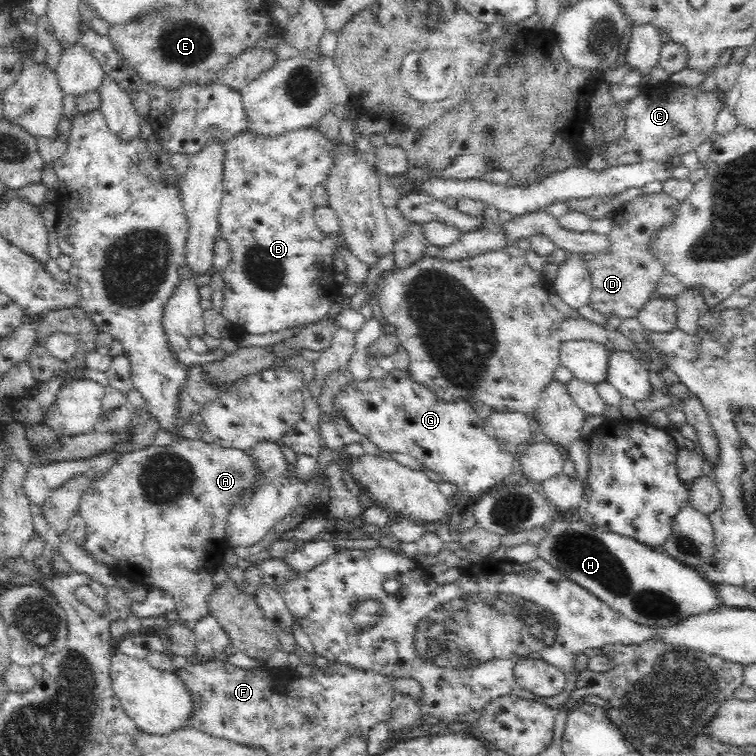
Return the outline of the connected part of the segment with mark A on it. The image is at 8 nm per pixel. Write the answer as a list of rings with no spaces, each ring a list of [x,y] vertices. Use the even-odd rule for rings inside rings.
[[[179,439],[171,446],[154,444],[118,455],[80,497],[78,511],[86,522],[82,552],[94,562],[108,566],[115,576],[125,574],[148,588],[164,590],[174,599],[178,620],[193,626],[209,615],[207,594],[214,587],[212,570],[221,565],[222,554],[228,550],[226,518],[232,506],[266,484],[252,455],[250,449],[220,447],[201,439]]]

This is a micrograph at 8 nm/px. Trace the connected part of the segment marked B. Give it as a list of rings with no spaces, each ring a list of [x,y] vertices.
[[[316,127],[273,137],[244,132],[223,143],[224,194],[218,212],[219,238],[228,242],[231,260],[221,272],[224,284],[221,314],[247,335],[265,335],[316,323],[331,312],[336,297],[341,295],[332,261],[337,258],[335,252],[346,246],[340,235],[324,238],[316,228],[315,206],[311,201],[312,189],[328,178],[336,154],[334,142]]]

